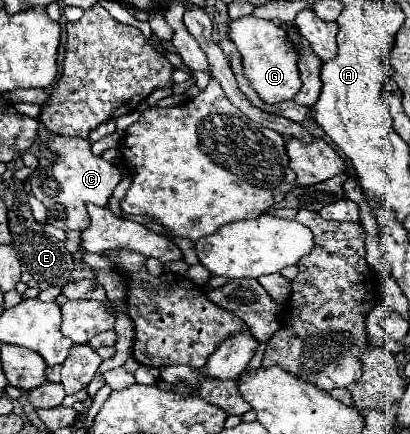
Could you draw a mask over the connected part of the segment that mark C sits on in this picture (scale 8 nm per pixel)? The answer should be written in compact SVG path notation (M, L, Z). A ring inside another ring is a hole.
M51 135L47 139L47 149L55 155L55 163L39 175L29 179L29 187L33 195L47 207L47 217L53 227L61 229L85 229L89 225L87 203L95 203L105 207L107 199L111 197L113 189L121 181L119 169L105 161L101 155L91 151L91 141L81 137L65 137L65 135Z

